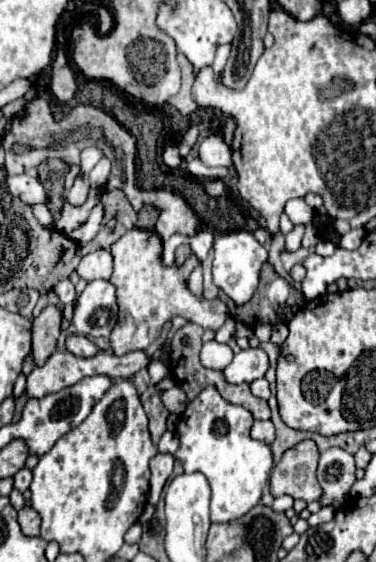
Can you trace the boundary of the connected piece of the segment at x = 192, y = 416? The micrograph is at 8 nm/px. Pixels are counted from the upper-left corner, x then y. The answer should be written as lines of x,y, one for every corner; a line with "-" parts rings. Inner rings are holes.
209,385
179,415
175,433
179,435
179,449
175,459
179,459
185,471
199,471
207,477
211,485
211,521
229,523
243,517
259,501
261,493
269,483
273,469
271,447
265,441
251,439
249,431
253,425
253,415
241,407
225,401
219,391

